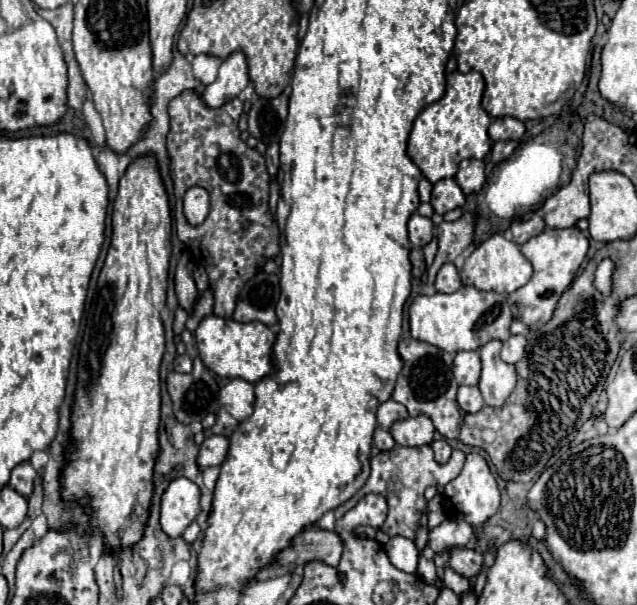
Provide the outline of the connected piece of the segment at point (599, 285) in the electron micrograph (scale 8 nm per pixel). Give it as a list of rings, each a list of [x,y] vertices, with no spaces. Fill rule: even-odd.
[[[602,260],[594,272],[594,286],[602,296],[608,296],[612,292],[612,274],[616,264],[612,260]]]

